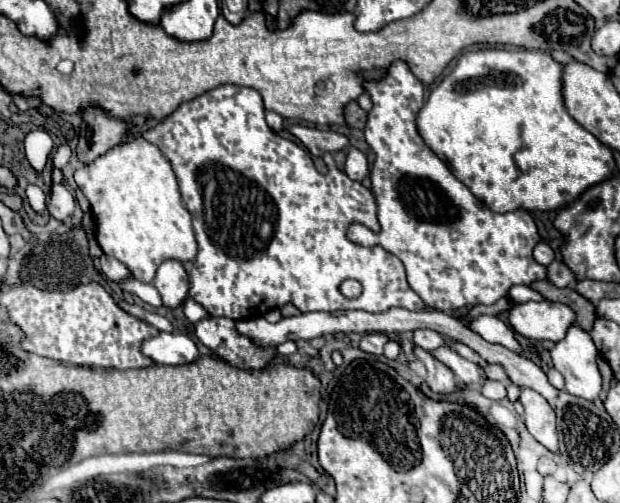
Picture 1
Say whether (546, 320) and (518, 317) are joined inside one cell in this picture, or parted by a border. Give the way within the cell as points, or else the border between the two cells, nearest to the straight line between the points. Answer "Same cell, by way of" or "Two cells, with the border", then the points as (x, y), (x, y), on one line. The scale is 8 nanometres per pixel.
Same cell, by way of (533, 328)

